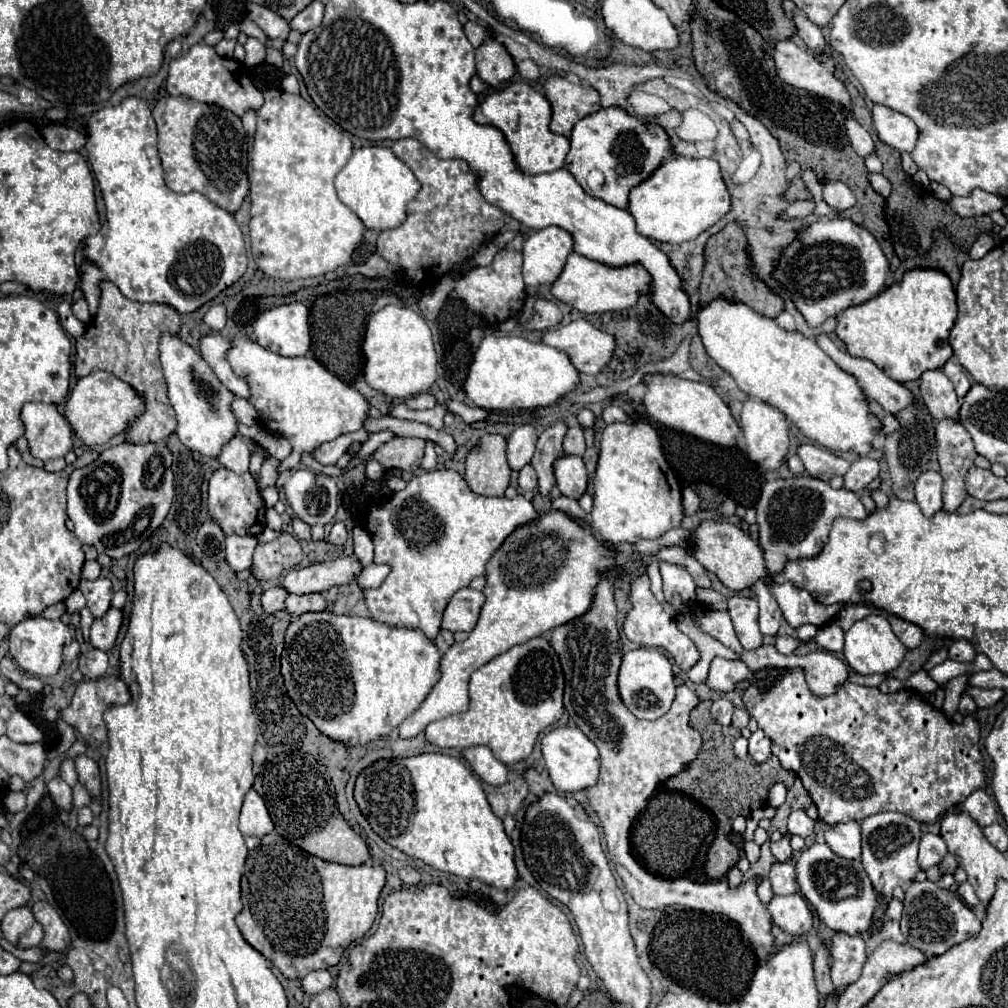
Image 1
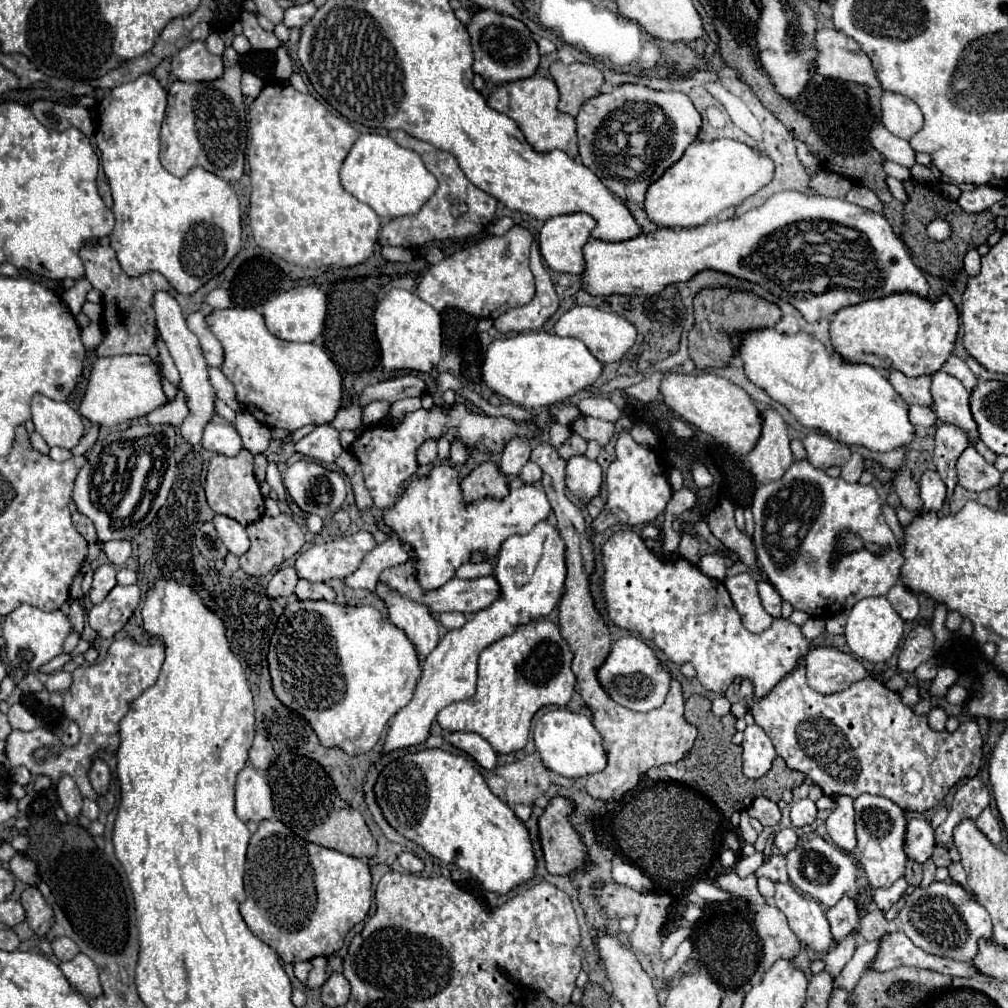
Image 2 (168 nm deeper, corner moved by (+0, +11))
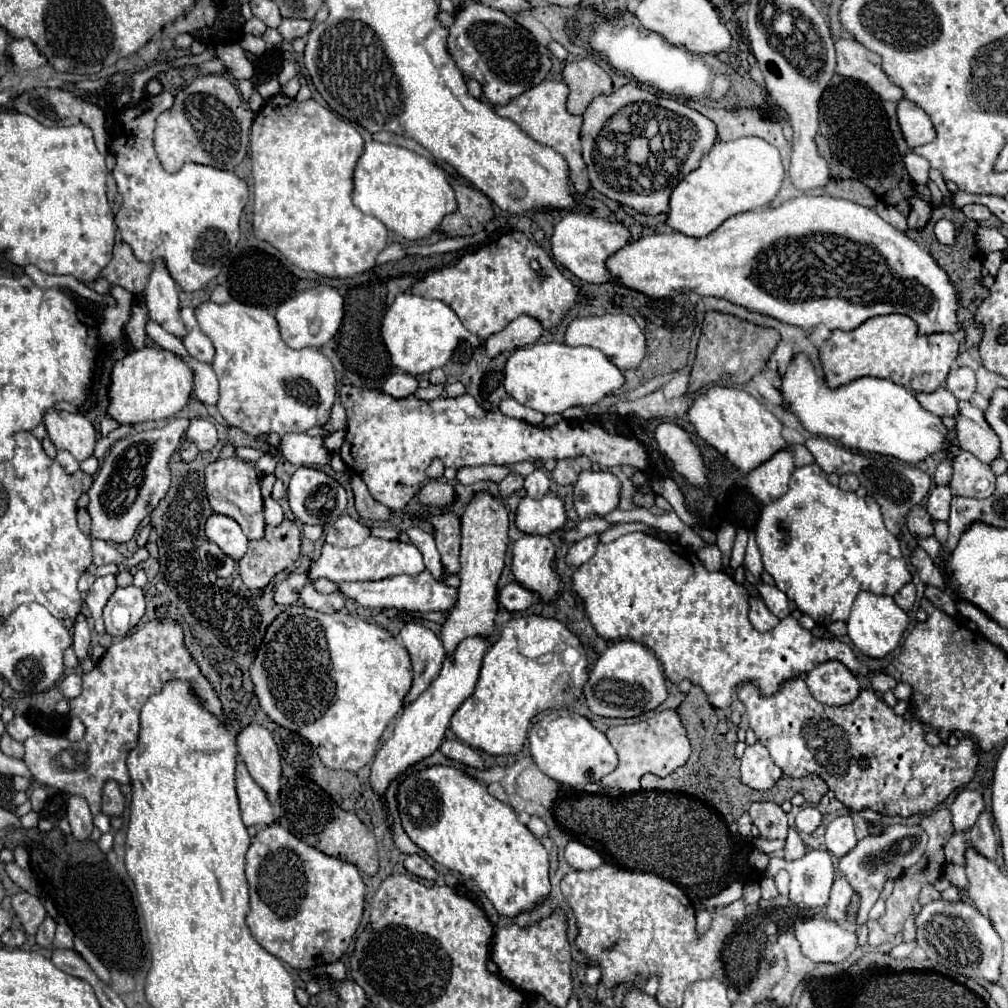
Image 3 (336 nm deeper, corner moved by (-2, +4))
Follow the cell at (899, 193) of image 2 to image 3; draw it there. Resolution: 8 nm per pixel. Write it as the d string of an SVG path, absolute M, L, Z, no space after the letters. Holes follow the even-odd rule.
M911 196L907 202L909 202L909 206L911 206L911 214L909 214L909 218L907 218L909 228L915 228L915 230L923 228L925 222L929 220L929 216L931 216L931 204L929 204L929 202L923 202L923 200L917 198L917 196Z

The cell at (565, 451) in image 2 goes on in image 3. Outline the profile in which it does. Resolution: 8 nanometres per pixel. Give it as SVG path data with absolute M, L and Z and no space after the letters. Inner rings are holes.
M587 456L557 460L557 466L553 470L553 480L557 484L573 484L577 480L577 474L581 470L589 470L589 468L591 468L591 460Z

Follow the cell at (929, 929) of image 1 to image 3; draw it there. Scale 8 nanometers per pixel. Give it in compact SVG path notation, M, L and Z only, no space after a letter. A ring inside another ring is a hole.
M943 898L929 902L915 916L915 928L917 928L917 946L923 948L925 956L931 962L967 978L987 982L999 980L1001 938L993 930L991 922L973 904L965 900L947 902Z

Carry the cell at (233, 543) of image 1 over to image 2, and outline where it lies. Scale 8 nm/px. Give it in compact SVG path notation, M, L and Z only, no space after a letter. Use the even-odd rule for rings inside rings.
M215 515L213 517L213 525L217 529L219 539L225 543L225 547L233 553L233 555L243 555L249 549L249 539L247 539L247 531L241 523L237 523L231 517L225 515Z

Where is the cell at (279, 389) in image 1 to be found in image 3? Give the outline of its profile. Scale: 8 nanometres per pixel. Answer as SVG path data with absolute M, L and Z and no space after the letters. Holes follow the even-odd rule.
M237 300L227 304L205 302L197 308L199 328L215 346L213 370L219 378L221 398L217 408L235 428L263 436L269 432L289 434L307 432L323 426L331 418L331 406L337 398L337 378L329 358L317 348L289 348L267 310L245 306Z

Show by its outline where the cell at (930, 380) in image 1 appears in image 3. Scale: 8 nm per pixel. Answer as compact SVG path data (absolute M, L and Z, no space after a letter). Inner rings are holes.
M959 402L959 412L955 414L955 432L961 450L971 452L981 462L989 464L999 456L999 438L989 428L983 418L983 410L971 402Z

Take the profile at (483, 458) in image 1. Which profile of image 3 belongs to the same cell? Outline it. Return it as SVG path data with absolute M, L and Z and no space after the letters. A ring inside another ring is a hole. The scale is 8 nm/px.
M477 492L461 516L461 586L457 606L449 612L447 622L441 630L441 640L451 654L463 638L469 636L491 636L493 620L497 614L497 582L505 566L507 550L507 530L509 514L499 498L493 498L489 492Z

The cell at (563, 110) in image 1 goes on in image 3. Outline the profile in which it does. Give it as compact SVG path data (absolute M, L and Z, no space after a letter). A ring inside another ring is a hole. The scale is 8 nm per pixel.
M587 58L581 62L569 62L563 68L563 82L569 88L567 110L575 116L581 116L593 98L613 92L609 74Z

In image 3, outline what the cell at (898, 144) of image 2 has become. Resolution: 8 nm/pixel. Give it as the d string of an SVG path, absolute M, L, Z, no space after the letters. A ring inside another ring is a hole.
M907 152L907 154L901 156L901 160L903 160L903 166L907 168L909 176L913 178L913 182L917 182L917 184L927 184L927 180L929 180L929 176L927 176L929 162L927 162L925 158L917 156L915 152Z

